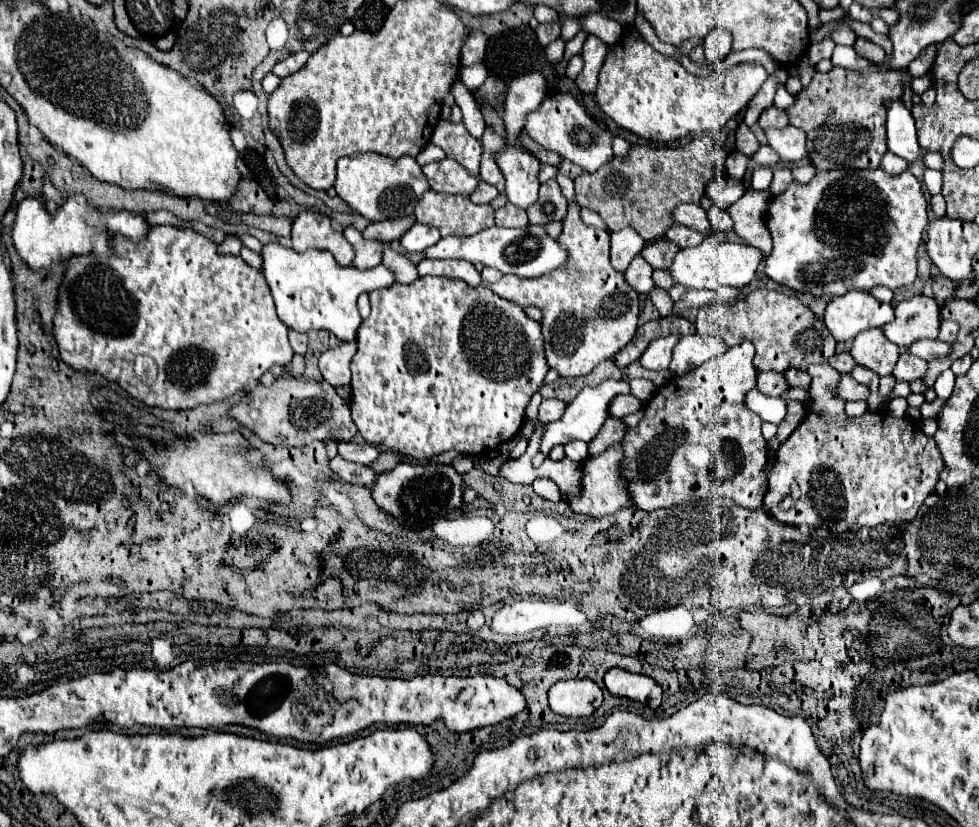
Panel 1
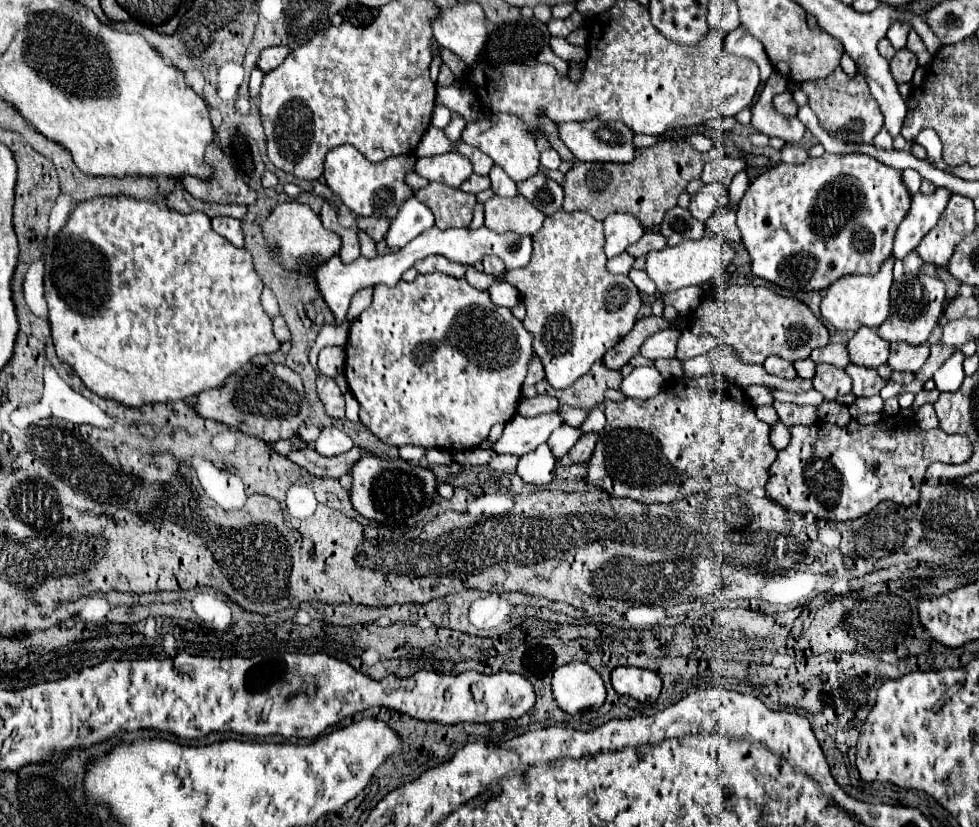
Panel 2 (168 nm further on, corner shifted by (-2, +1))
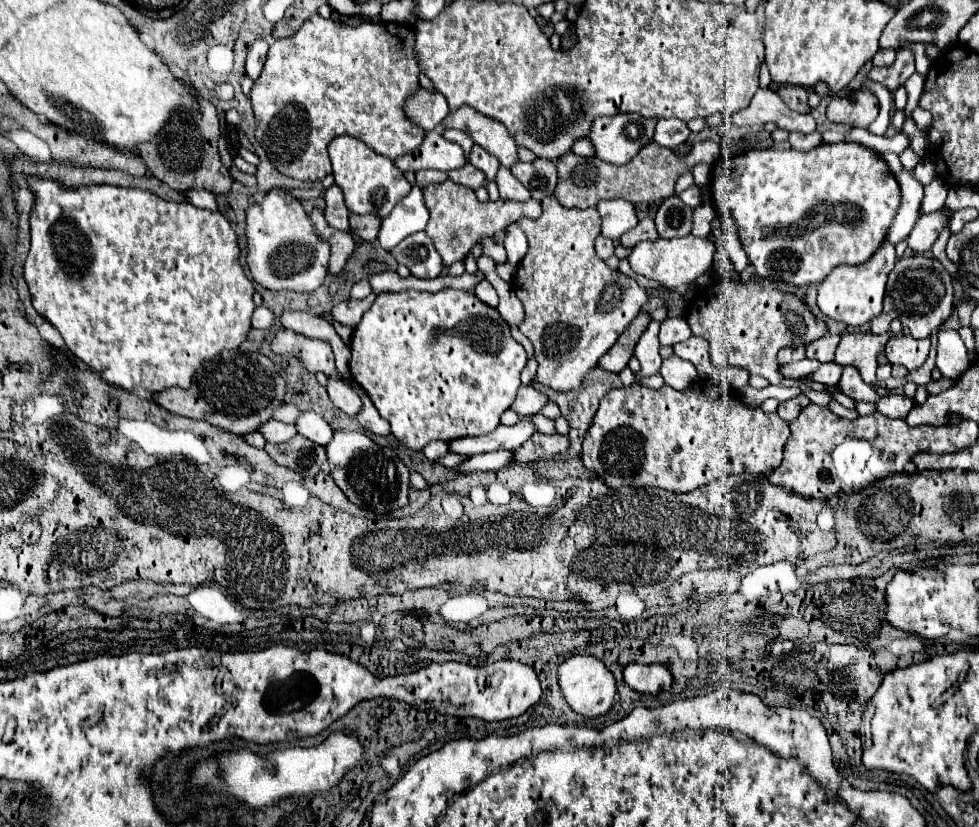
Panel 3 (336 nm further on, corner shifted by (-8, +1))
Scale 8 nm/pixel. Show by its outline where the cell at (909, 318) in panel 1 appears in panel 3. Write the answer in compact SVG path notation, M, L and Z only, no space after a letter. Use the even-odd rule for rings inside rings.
M927 256L899 258L887 280L883 310L869 322L869 326L873 334L887 334L891 320L899 318L903 328L913 338L927 338L935 328L939 328L951 316L951 310L953 310L951 274L943 268L941 262Z

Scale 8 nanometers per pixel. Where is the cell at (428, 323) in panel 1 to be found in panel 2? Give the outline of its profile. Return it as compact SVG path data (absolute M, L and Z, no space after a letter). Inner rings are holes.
M441 272L433 274L419 274L413 282L399 282L395 288L387 288L385 284L375 286L373 292L373 304L351 324L349 328L349 342L345 346L347 352L347 364L345 364L345 378L355 394L357 402L361 404L361 424L381 442L401 448L401 446L423 446L423 448L443 448L449 452L465 452L477 448L487 436L493 424L507 424L511 416L517 412L517 398L521 394L521 386L527 376L527 368L531 364L531 358L535 356L533 352L533 336L531 332L525 330L523 322L513 316L509 308L493 304L491 296L483 290L473 288L465 278L453 278L445 276Z

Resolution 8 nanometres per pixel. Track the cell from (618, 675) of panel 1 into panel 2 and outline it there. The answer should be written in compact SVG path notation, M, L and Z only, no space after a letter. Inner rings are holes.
M619 666L611 674L617 694L631 696L639 702L655 702L661 694L661 678L651 670Z

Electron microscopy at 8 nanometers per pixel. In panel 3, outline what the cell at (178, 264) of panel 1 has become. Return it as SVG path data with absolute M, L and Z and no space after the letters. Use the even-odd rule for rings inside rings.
M29 176L27 186L35 194L35 204L29 214L31 248L25 260L25 280L29 284L33 306L47 322L51 322L59 330L59 334L63 336L69 348L69 354L85 362L91 370L99 372L105 382L113 386L121 386L125 390L143 388L147 392L161 392L163 388L171 388L171 386L189 388L193 372L201 368L205 360L213 358L221 350L239 348L239 344L247 338L247 332L251 330L249 320L255 310L255 304L253 304L255 288L239 264L237 236L221 212L195 208L193 204L185 204L185 202L179 204L173 200L165 200L139 188L123 188L123 186L111 186L111 184L89 184L89 186L65 188L57 180Z

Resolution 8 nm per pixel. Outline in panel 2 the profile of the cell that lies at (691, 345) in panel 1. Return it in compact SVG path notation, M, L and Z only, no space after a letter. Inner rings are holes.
M683 330L677 344L677 360L691 360L695 356L709 354L715 348L719 348L719 340L715 336L695 336L693 332Z

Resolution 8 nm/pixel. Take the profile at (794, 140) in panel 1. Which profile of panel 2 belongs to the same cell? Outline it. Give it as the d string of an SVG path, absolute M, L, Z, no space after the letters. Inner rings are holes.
M775 70L769 80L765 82L757 104L753 106L751 126L761 134L767 134L769 138L775 136L775 138L781 138L785 144L795 146L801 142L807 130L805 124L797 118L785 118L773 108L774 96L787 89L789 79Z

